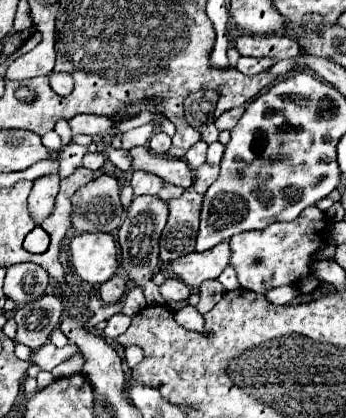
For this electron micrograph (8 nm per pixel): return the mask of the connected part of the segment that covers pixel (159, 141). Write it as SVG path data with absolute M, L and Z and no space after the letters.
M163 131L153 133L153 137L151 137L151 141L149 141L149 149L153 149L153 153L163 155L163 153L169 151L169 147L171 147L171 137L169 137L169 135L165 135Z

